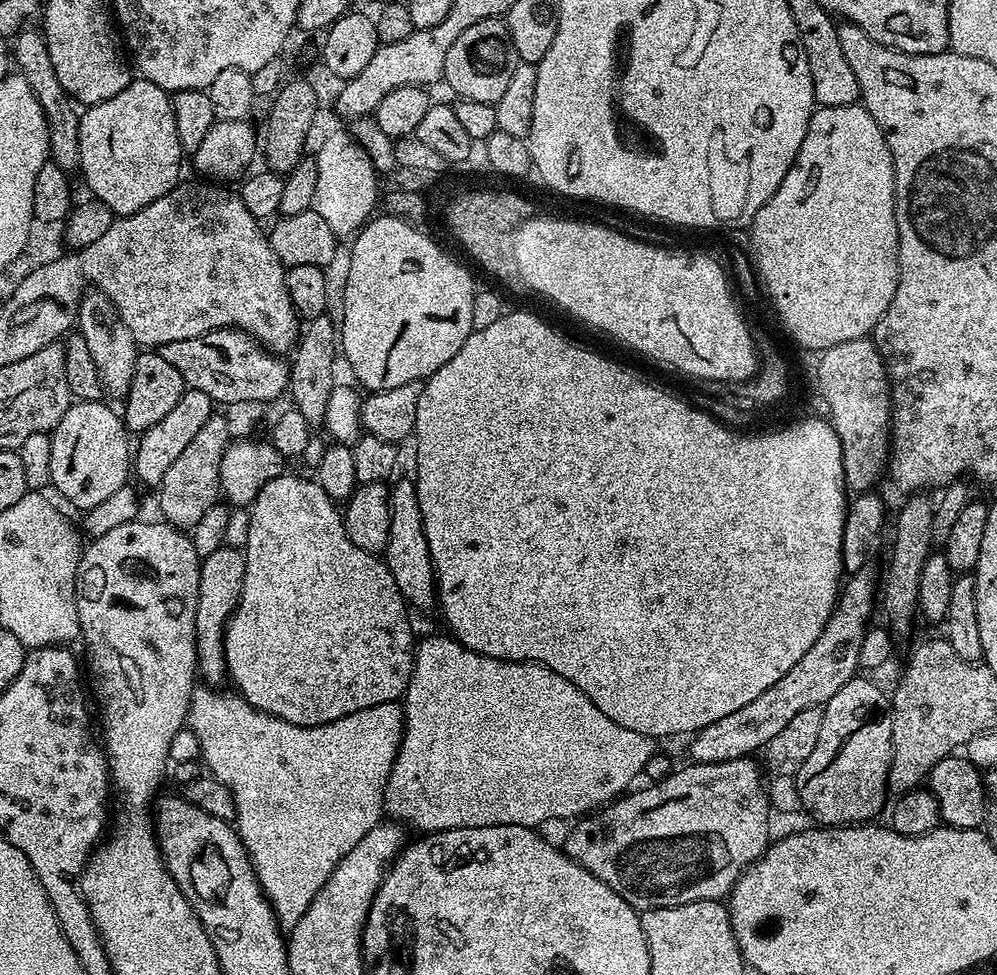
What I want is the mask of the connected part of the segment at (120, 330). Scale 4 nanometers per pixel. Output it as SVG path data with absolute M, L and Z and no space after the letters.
M85 291L84 297L80 299L75 327L78 329L78 334L86 338L86 350L90 350L90 358L94 358L94 366L98 366L98 378L102 382L105 393L109 397L127 396L130 390L130 378L134 378L138 345L130 334L126 322L122 322L114 302L110 302L110 298L106 298L106 294L102 291Z

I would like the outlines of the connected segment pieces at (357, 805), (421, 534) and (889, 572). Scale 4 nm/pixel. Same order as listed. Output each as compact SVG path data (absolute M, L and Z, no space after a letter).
M212 686L193 688L186 724L197 736L200 743L200 755L206 768L206 763L208 763L209 769L207 768L207 771L215 780L225 784L234 798L236 833L246 846L248 857L252 859L260 888L264 891L264 896L274 910L276 921L279 922L281 929L291 930L300 921L302 914L306 914L306 910L310 910L310 902L314 902L318 890L322 890L322 886L326 886L326 882L332 871L338 866L338 862L342 862L342 858L346 858L346 854L350 854L350 850L354 850L354 846L358 846L358 842L362 842L362 838L366 838L366 834L370 834L370 830L374 830L374 826L381 823L382 817L385 815L384 791L386 790L386 782L390 778L394 758L400 749L400 739L404 736L404 710L397 701L391 700L385 704L370 706L366 710L358 710L354 714L346 714L346 718L338 718L334 722L326 722L322 726L294 726L290 722L282 722L282 718L274 718L270 714L250 706L239 694L226 696L220 691L222 690L217 690Z
M411 479L400 480L391 485L388 501L390 502L390 538L386 542L382 553L382 559L388 565L390 574L394 574L394 582L398 582L398 590L404 595L405 601L413 609L421 608L428 612L437 607L438 593L436 591L436 571L430 558L430 546L426 542L426 530L422 526L422 509L418 506L418 494L416 485Z
M912 494L900 508L896 516L896 537L892 540L892 557L888 560L888 569L882 572L882 604L884 600L884 616L887 627L893 637L908 636L912 632L912 622L918 618L918 578L925 562L928 561L934 545L931 538L931 516L934 509L933 501L927 500L927 495Z

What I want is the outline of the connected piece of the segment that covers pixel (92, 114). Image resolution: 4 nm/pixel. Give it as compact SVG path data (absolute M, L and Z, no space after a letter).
M133 79L122 94L85 107L79 118L79 173L84 174L92 191L89 193L110 206L113 217L134 214L150 206L150 202L158 202L158 198L181 183L182 149L178 142L178 126L174 126L172 96L154 86L154 82Z

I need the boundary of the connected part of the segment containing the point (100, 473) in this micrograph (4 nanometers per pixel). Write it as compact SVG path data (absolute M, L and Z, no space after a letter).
M73 402L68 408L66 414L62 414L62 418L58 422L58 426L53 428L51 433L52 438L52 453L50 454L50 466L52 467L52 482L51 487L57 488L74 507L80 508L79 510L87 510L98 506L100 500L110 498L110 494L114 494L114 490L125 487L126 480L124 480L124 436L126 437L126 429L124 427L123 419L118 418L112 412L108 412L108 408L104 402Z

